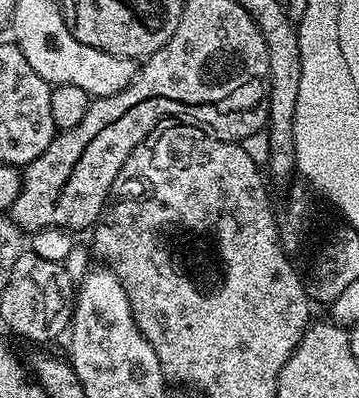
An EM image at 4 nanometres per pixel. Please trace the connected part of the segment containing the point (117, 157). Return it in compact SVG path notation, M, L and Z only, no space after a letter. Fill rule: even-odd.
M146 96L144 100L130 106L129 110L123 110L118 118L107 123L90 142L86 143L86 146L83 146L81 154L78 154L78 158L74 160L70 168L70 173L66 176L66 183L63 183L60 188L60 196L57 197L53 212L56 217L53 220L53 227L62 230L82 230L85 226L90 228L95 225L103 206L110 197L110 187L114 185L117 173L124 168L125 161L128 160L133 149L160 124L160 112L156 110L156 104L160 104L160 102L162 102L162 96Z

